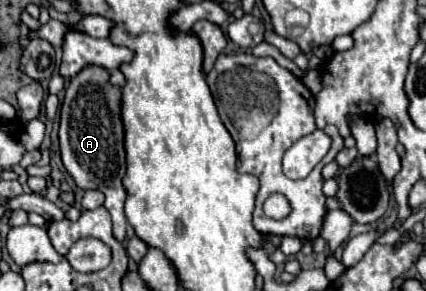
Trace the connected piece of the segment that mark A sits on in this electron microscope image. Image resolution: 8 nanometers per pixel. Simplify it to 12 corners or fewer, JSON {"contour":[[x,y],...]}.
{"contour":[[83,68],[65,88],[61,158],[101,190],[123,242],[121,88]]}

